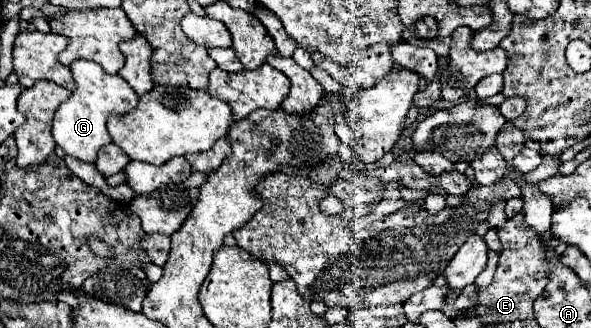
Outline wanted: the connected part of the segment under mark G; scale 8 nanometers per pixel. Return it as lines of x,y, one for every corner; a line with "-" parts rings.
78,59
70,65
70,71
74,75
76,89
72,97
66,99
54,113
52,135
56,143
66,151
66,155
84,163
94,163
98,151
112,143
112,137
106,129
106,119
110,115
124,117
132,113
138,105
138,95
134,89
130,89
130,85
126,85
126,81
122,81
120,75
106,75
106,71
94,61

